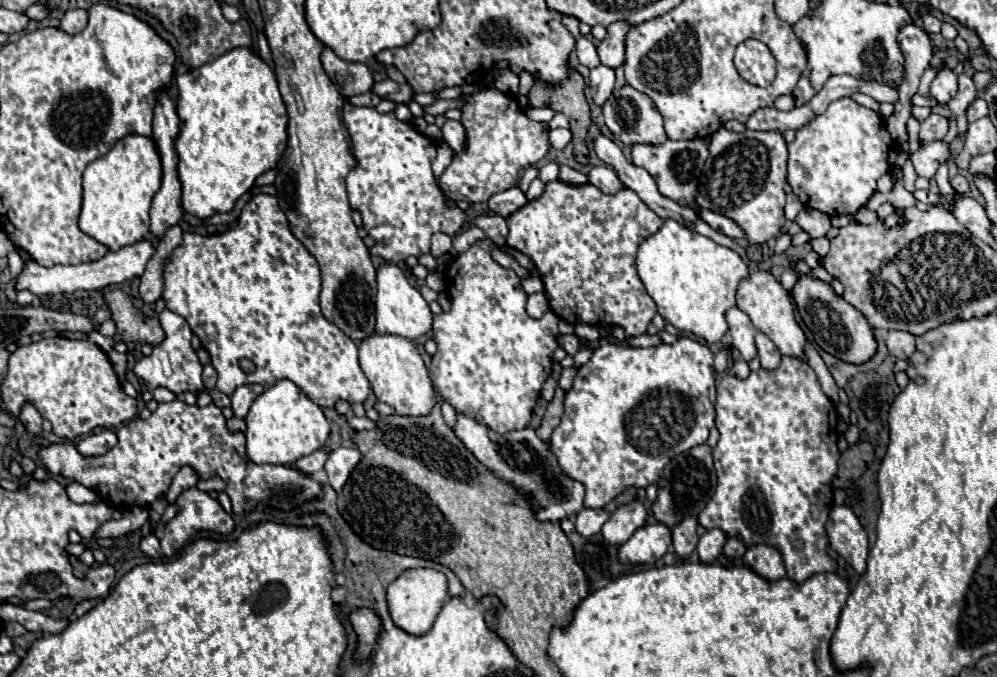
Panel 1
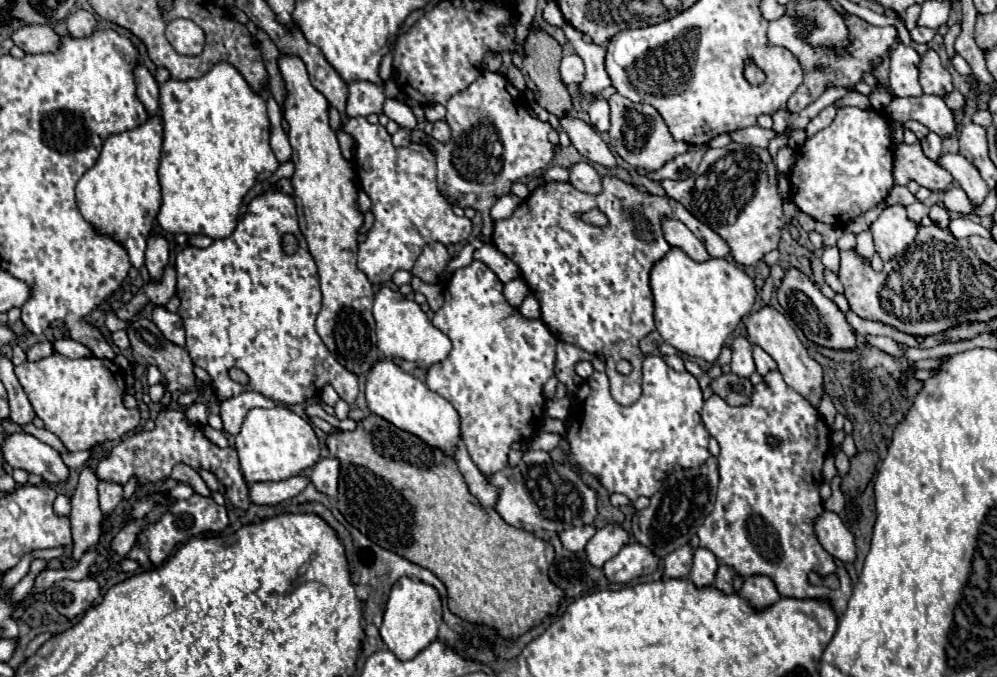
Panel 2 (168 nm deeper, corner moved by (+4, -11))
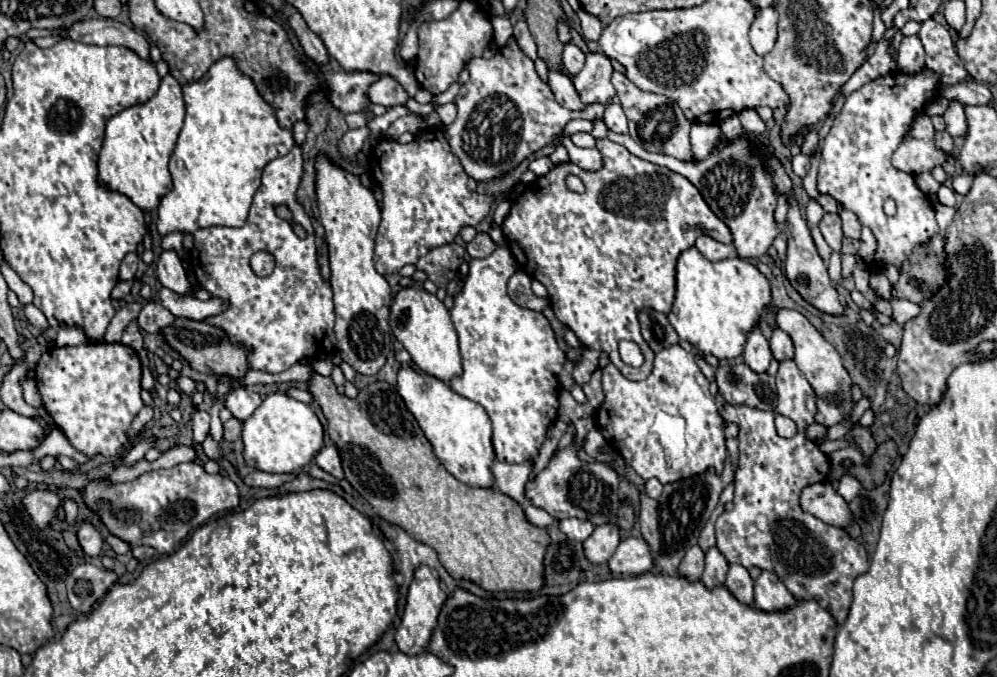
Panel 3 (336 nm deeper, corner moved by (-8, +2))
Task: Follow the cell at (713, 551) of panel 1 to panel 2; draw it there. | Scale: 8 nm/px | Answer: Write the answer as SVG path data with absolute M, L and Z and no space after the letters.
M696 548L694 566L690 570L690 580L696 586L710 586L710 584L714 584L716 570L718 570L716 556L706 548Z

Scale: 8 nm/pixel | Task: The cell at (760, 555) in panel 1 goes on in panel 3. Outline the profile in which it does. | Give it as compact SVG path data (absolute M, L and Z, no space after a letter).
M762 571L760 577L754 583L754 601L756 609L766 611L766 613L776 613L776 611L786 611L796 605L796 599L784 583L776 577L776 573Z

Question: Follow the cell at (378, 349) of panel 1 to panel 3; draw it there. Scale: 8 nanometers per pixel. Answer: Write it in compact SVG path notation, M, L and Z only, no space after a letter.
M410 367L400 369L398 373L398 393L430 441L436 459L458 481L470 487L494 487L492 463L496 461L496 453L492 447L492 423L482 405L460 397L450 389L448 383Z

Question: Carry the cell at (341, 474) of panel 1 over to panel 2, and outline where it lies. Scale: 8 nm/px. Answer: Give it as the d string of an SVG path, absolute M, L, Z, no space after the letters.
M322 458L310 472L310 480L318 492L334 498L338 492L338 476L340 476L340 462L336 458Z

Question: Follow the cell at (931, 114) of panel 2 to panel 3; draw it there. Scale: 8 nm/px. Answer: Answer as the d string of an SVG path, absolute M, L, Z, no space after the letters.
M958 101L950 103L948 111L944 113L944 121L946 121L946 131L952 137L964 137L966 135L968 127L966 127L966 115L964 115L962 103L958 103Z

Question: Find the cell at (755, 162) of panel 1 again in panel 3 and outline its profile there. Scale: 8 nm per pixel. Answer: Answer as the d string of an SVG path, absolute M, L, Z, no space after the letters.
M738 115L724 119L720 129L724 131L728 145L714 151L704 161L684 163L684 161L676 161L674 157L668 157L662 153L648 153L642 145L634 143L630 135L622 135L622 145L640 159L652 161L656 165L668 167L674 173L684 175L702 193L702 197L710 205L710 209L728 225L728 229L732 231L736 253L742 259L758 259L768 251L768 247L772 245L772 241L778 233L778 225L774 221L776 193L774 193L772 177L770 177L768 169L764 169L762 157L758 157L752 151L752 145L746 139L750 133L746 129L742 129Z

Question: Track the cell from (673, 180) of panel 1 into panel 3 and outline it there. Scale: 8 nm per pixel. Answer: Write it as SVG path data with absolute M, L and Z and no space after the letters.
M694 123L690 131L690 141L692 141L692 153L696 161L704 161L712 149L718 143L720 137L720 127L718 125L704 125L704 123Z

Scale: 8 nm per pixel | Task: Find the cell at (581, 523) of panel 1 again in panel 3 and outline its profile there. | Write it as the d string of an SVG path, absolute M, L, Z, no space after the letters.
M562 519L560 521L560 531L572 539L572 541L586 541L590 533L594 531L594 525L590 521L580 521L580 519Z

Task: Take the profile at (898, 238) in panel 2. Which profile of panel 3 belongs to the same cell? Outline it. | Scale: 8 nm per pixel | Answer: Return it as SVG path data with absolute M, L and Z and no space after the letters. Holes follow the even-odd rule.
M922 69L914 75L898 71L878 77L846 99L824 139L818 167L818 191L832 195L844 209L856 213L862 225L868 225L876 237L878 247L874 251L874 261L878 265L894 265L898 271L902 271L904 261L916 247L926 245L932 235L940 233L940 227L934 219L930 197L918 189L912 175L892 167L890 157L912 127L914 117L938 95L940 87L940 75L932 69ZM890 197L896 201L897 210L893 216L882 211L884 201Z

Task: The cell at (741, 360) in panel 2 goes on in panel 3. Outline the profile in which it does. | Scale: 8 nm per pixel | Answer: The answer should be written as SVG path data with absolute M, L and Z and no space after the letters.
M690 247L678 259L676 299L668 319L680 339L686 339L704 355L710 353L724 361L736 359L744 349L746 365L756 373L764 373L772 361L772 351L766 337L754 327L758 325L760 315L770 305L770 301L770 283L750 261L732 257L712 263L696 247Z

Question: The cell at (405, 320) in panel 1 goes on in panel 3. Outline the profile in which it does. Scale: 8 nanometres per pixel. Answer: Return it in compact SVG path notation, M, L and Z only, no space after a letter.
M414 287L402 289L390 307L390 327L396 339L404 345L404 349L410 353L416 367L420 367L424 373L448 383L450 379L458 377L462 373L462 361L458 351L458 335L450 321L450 313L444 307L444 303L430 295L428 291L420 291Z

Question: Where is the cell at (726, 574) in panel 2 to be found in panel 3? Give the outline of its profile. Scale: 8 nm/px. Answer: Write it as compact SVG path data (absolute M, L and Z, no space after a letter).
M730 565L730 571L728 571L728 577L726 577L726 583L724 587L744 605L752 607L754 605L754 581L748 573L746 567L742 565Z

